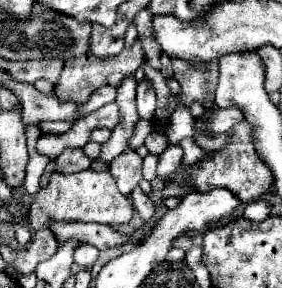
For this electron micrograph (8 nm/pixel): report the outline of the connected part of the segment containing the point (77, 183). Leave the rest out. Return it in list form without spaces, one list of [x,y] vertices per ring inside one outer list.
[[[84,170],[68,176],[52,174],[48,188],[40,188],[34,196],[28,212],[28,220],[34,230],[50,228],[50,222],[98,222],[98,224],[126,224],[130,222],[134,208],[130,200],[120,194],[116,182],[108,170]]]

